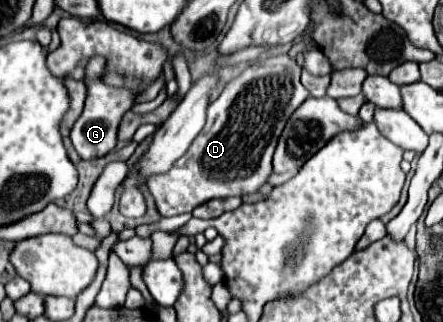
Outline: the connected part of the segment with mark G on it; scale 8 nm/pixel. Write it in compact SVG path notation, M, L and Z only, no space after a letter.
M93 57L89 59L89 63L85 65L85 87L87 87L87 99L85 99L85 107L83 113L79 115L79 119L75 121L75 125L71 127L69 139L75 147L75 151L79 153L81 159L95 159L95 157L103 157L107 155L111 149L115 149L117 145L117 129L119 123L123 119L123 115L127 111L131 111L131 107L135 105L137 93L127 89L127 87L115 87L115 85L107 85L103 81L103 75L107 71L107 61L103 57Z

